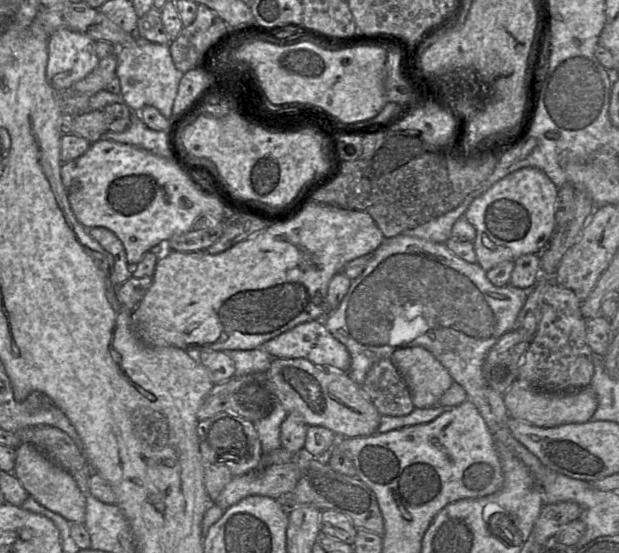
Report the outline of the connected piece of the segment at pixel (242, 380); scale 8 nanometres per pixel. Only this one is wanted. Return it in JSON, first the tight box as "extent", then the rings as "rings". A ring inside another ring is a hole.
{"extent":[197,372,279,422],"rings":[[[266,372],[247,374],[241,377],[233,376],[228,381],[216,384],[205,396],[197,411],[199,421],[208,419],[220,412],[238,415],[250,422],[256,422],[267,417],[279,403],[272,391],[272,384]]]}

